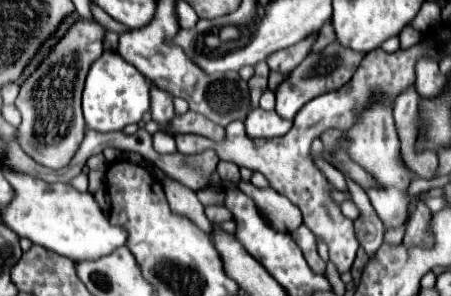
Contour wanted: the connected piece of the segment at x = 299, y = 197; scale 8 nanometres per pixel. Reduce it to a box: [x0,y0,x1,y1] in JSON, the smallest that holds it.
[172,45,424,273]

